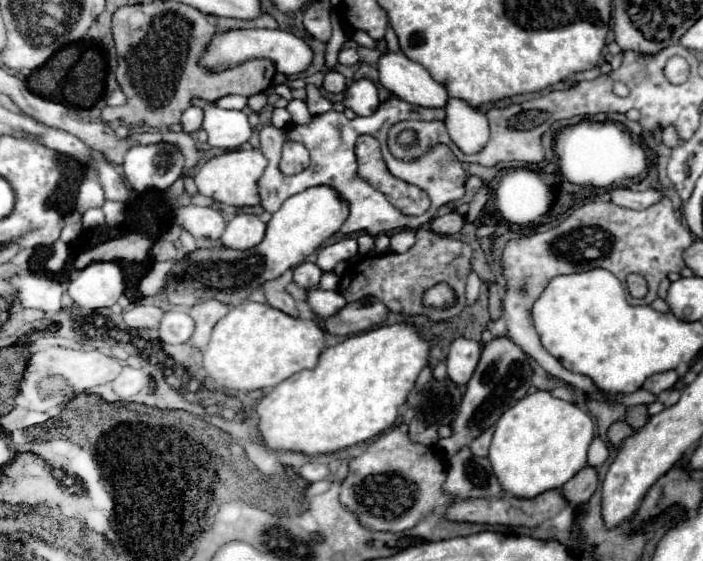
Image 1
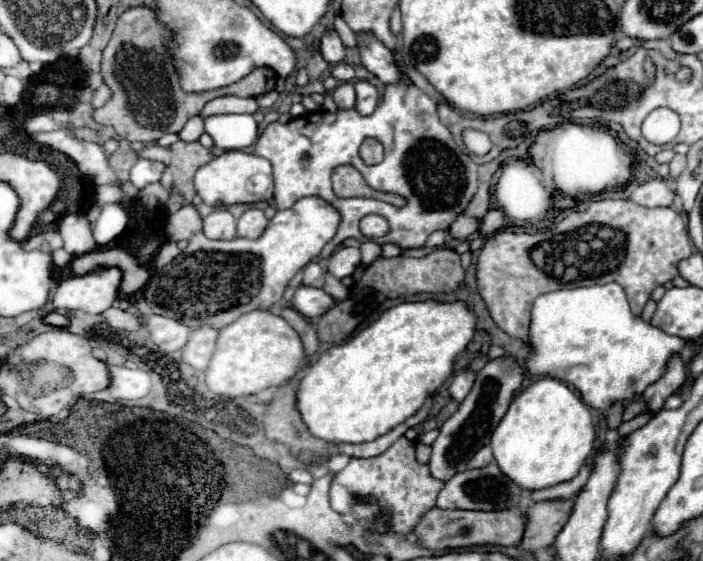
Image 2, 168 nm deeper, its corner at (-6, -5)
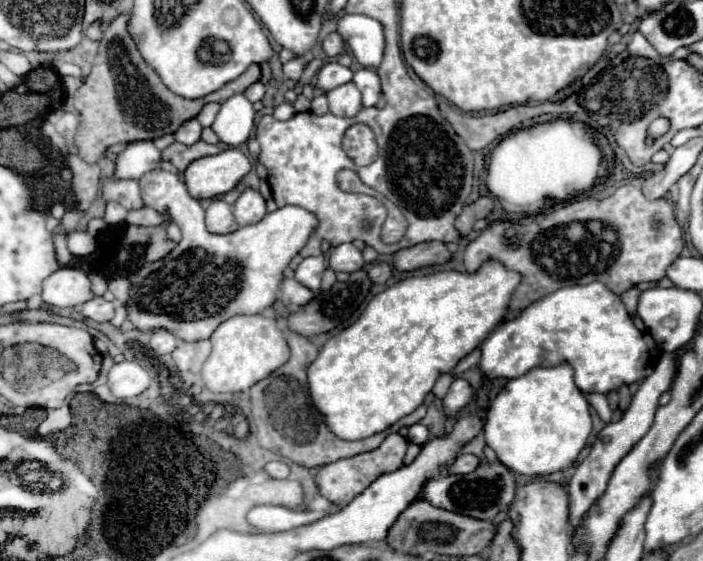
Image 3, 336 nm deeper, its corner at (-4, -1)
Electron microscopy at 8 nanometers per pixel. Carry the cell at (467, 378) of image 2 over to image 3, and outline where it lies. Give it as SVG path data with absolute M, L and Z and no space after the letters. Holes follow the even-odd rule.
M454 378L448 394L444 396L444 410L448 416L454 416L460 412L472 398L472 386L464 378Z

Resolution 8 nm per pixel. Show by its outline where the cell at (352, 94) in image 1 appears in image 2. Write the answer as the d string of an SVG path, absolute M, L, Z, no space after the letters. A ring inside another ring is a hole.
M358 80L356 84L354 84L354 88L356 88L356 110L360 112L360 114L372 114L374 112L374 108L378 106L378 90L376 90L376 86L372 86L370 82L364 82L364 80Z

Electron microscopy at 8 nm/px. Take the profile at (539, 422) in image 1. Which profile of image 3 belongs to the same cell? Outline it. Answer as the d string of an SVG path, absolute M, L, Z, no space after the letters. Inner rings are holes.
M568 364L534 368L510 380L488 408L484 436L498 460L522 476L548 476L570 468L592 430L590 404L572 380Z

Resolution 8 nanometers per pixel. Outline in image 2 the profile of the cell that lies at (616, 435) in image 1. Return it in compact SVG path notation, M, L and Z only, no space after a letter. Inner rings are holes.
M614 402L612 406L610 406L610 410L606 412L606 422L608 422L608 426L610 428L618 428L620 426L620 422L622 422L622 408L624 408L624 404L622 402Z

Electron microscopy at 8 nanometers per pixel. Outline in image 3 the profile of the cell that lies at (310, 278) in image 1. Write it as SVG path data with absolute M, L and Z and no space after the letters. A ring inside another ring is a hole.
M312 256L312 258L304 258L300 262L300 266L294 272L294 278L304 284L310 290L318 290L320 288L320 280L322 280L322 272L324 272L324 256Z

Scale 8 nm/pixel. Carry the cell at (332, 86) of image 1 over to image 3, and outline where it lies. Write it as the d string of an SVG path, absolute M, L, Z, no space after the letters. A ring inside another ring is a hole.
M352 82L330 90L326 98L330 102L330 112L334 116L354 116L362 108L360 90Z

